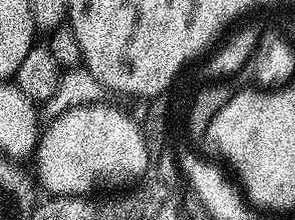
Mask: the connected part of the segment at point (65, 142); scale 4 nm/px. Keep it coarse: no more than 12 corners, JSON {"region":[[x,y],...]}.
{"region":[[100,101],[40,131],[46,195],[128,187],[151,155],[138,119]]}

